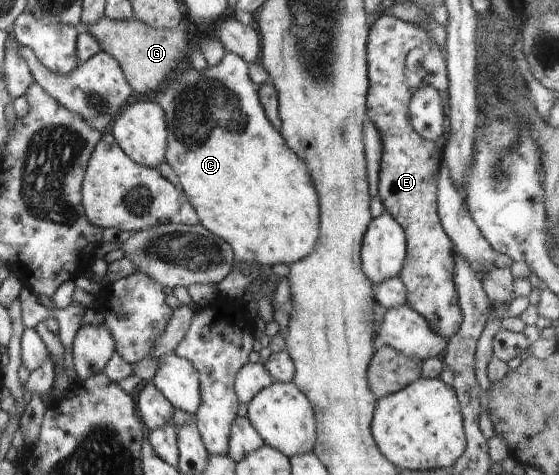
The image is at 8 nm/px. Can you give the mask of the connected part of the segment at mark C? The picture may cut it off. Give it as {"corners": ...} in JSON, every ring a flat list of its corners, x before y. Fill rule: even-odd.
{"corners":[[225,49,221,62,215,67,208,66,203,71,197,71,191,63,187,63,184,60,181,61,177,69,171,71,167,81,152,96,165,112,167,131,169,131,165,160,179,177,179,188,183,193,183,198,187,199,197,212,200,224,207,231,217,235,219,239,223,239,231,246,237,264,269,265,272,268,276,264,286,263,291,265,291,263,297,263,301,259,305,259,313,251,315,242,319,239,320,209,317,191,305,161,299,159,299,156,295,155,295,152,285,143,280,130,276,130,269,123,261,101,259,101,258,89,259,86,251,83,251,79,249,79,248,63,241,59,237,53]]}

